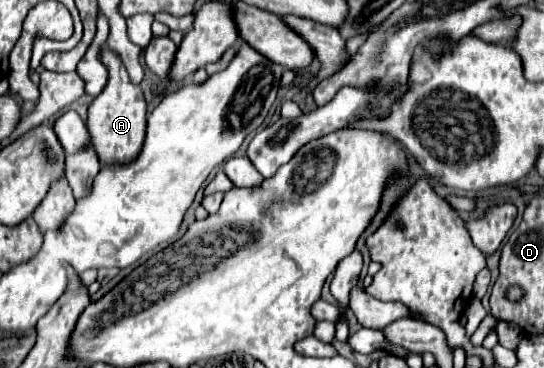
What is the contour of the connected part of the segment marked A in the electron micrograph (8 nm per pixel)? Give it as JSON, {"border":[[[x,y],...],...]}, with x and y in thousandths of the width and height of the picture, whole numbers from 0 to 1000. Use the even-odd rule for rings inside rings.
{"border":[[[189,125],[182,141],[182,158],[200,196],[200,217],[197,217],[189,250],[164,288],[160,353],[164,353],[171,402],[186,435],[186,446],[241,440],[263,402],[263,380],[267,380],[267,342],[270,342],[267,266],[263,266],[259,239],[237,217],[237,201],[233,201],[222,158],[215,152],[215,141],[208,141],[200,125]]]}

